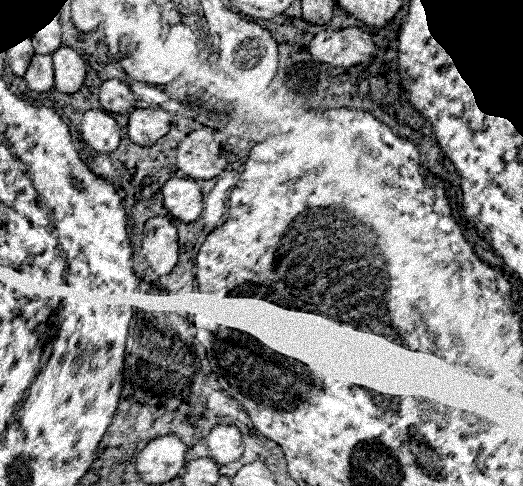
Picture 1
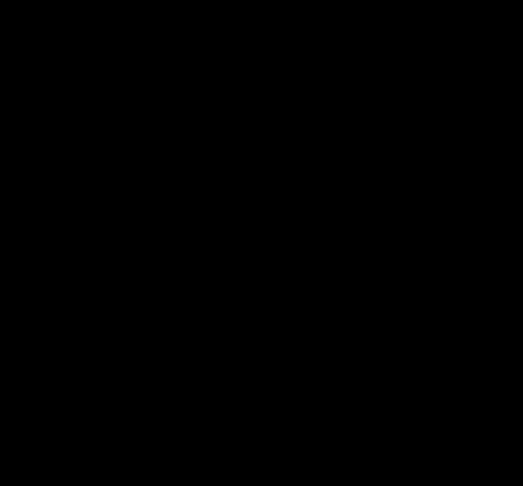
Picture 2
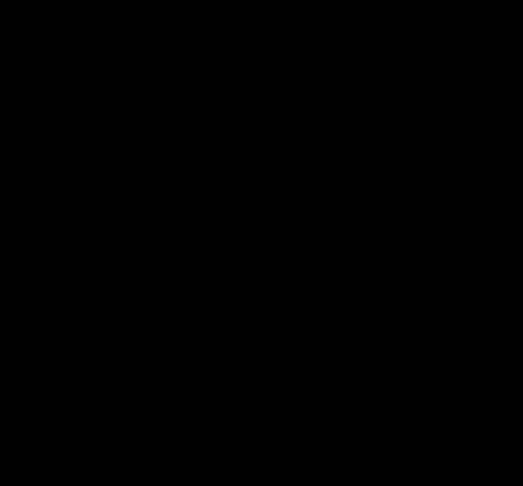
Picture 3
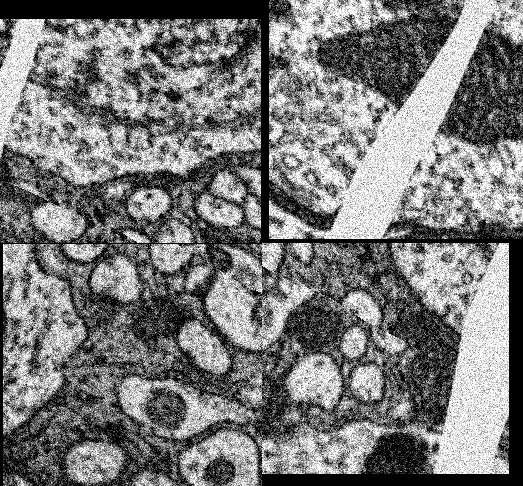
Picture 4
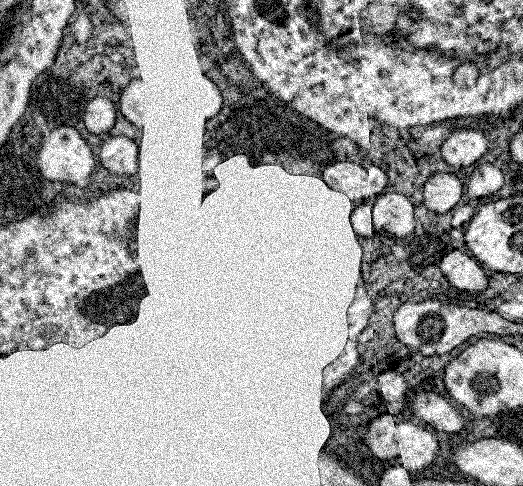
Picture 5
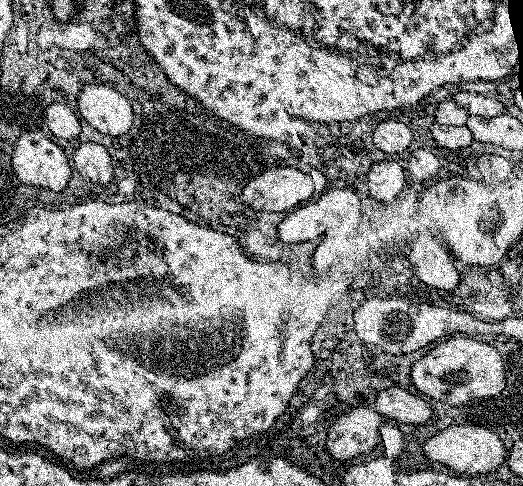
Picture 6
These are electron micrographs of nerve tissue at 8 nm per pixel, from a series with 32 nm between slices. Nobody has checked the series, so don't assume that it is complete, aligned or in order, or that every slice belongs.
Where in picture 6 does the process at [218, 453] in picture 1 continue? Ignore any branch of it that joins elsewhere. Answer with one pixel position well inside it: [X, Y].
[94, 163]

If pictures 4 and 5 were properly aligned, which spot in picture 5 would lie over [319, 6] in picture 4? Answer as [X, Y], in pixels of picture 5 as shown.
[72, 268]

